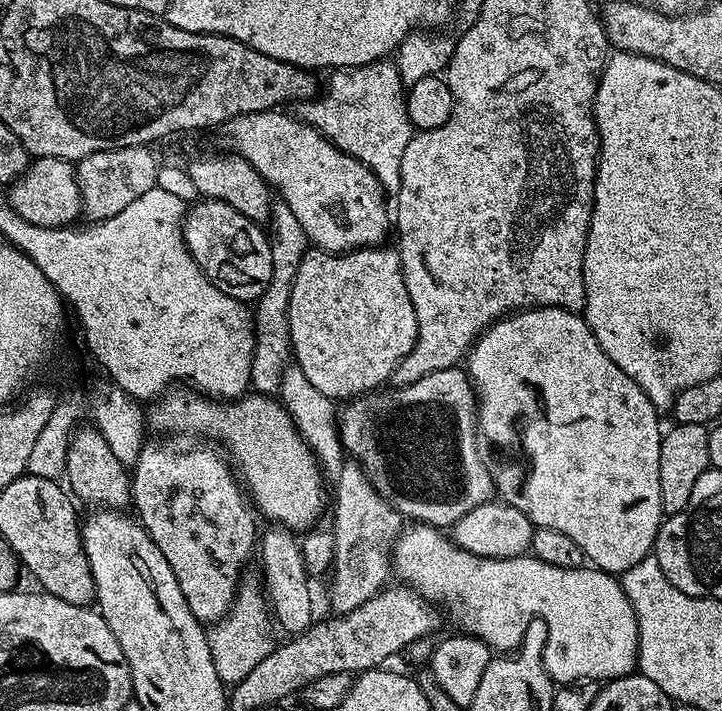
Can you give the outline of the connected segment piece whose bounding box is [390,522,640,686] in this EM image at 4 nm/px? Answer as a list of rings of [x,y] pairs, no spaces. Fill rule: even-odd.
[[[419,522],[405,527],[401,531],[396,543],[392,545],[392,555],[390,557],[391,567],[401,576],[403,583],[407,587],[414,589],[418,595],[433,605],[449,604],[452,607],[452,620],[457,624],[461,633],[469,636],[477,636],[482,642],[486,642],[488,647],[500,654],[508,654],[515,650],[522,642],[522,638],[528,633],[530,622],[534,619],[544,620],[548,627],[548,637],[544,647],[544,665],[550,674],[550,678],[557,685],[573,684],[579,680],[595,680],[597,682],[607,682],[617,680],[623,676],[633,675],[638,668],[638,657],[640,655],[640,639],[638,638],[638,622],[634,614],[634,606],[630,606],[630,598],[626,598],[623,586],[613,573],[602,572],[595,566],[581,566],[578,568],[563,568],[562,566],[550,566],[550,562],[542,562],[537,556],[525,554],[514,558],[482,558],[478,554],[470,554],[470,550],[462,550],[451,538],[441,529]]]

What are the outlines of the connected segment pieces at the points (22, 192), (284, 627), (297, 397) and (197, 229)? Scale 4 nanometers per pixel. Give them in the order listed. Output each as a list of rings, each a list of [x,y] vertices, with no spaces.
[[[37,156],[28,165],[28,169],[7,189],[8,201],[13,210],[26,222],[34,226],[47,228],[66,228],[81,219],[84,203],[78,190],[76,170],[73,161]]]
[[[268,526],[268,529],[263,529],[262,535],[259,537],[258,540],[258,556],[260,552],[260,564],[264,567],[264,576],[262,575],[264,581],[264,588],[266,591],[266,599],[270,605],[270,610],[273,616],[273,619],[278,623],[278,628],[280,628],[284,632],[288,632],[286,634],[297,634],[299,632],[304,632],[306,629],[311,627],[314,623],[314,615],[312,616],[312,592],[308,589],[308,583],[310,583],[310,577],[306,570],[306,566],[303,562],[303,550],[301,548],[301,541],[298,539],[297,533],[293,532],[291,529],[285,529],[279,526]]]
[[[291,365],[285,369],[280,380],[278,393],[281,403],[288,412],[288,416],[295,422],[303,439],[315,454],[321,468],[321,476],[327,485],[334,486],[342,475],[342,466],[346,462],[346,453],[341,446],[338,425],[338,410],[335,401],[316,390],[306,378],[300,367]]]
[[[203,198],[195,202],[197,204],[184,213],[184,241],[194,262],[198,262],[202,274],[206,274],[222,294],[245,302],[259,300],[266,286],[270,286],[270,274],[274,270],[269,233],[246,218],[246,214],[238,214],[234,206],[226,206],[226,202]]]

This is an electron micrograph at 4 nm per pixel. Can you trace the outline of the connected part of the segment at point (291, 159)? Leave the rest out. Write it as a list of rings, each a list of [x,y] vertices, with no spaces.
[[[284,110],[242,114],[223,125],[222,133],[235,155],[250,162],[269,185],[280,188],[282,202],[294,210],[294,218],[302,222],[302,230],[306,230],[309,241],[319,251],[354,252],[357,248],[383,245],[388,228],[390,232],[390,204],[384,201],[386,196],[378,178],[365,164],[333,146],[319,130],[292,116],[287,116]]]

